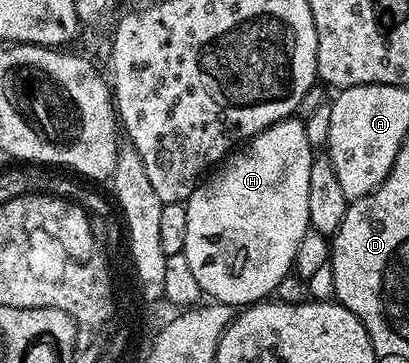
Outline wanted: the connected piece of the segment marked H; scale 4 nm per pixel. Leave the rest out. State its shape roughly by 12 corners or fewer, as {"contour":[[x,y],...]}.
{"contour":[[278,121],[187,196],[212,302],[270,298],[311,224],[306,124]]}

